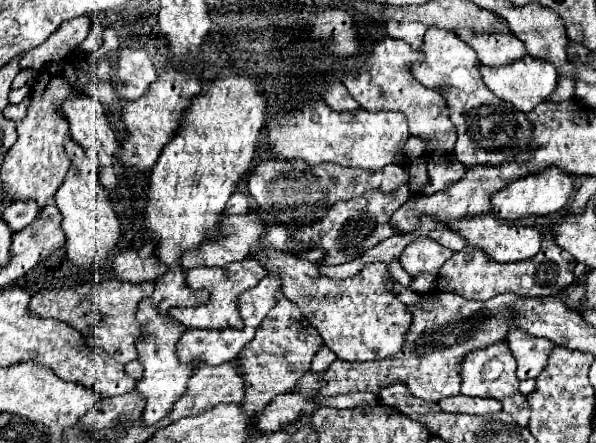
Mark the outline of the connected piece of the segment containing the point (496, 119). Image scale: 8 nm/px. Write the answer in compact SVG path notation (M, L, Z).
M430 28L428 36L424 36L422 52L424 62L412 64L412 74L416 74L420 84L444 96L450 108L450 120L458 130L454 156L466 168L502 164L530 150L528 144L534 132L532 122L524 112L514 110L514 106L504 100L498 100L498 96L486 88L480 74L480 60L464 40L460 40L454 32Z

